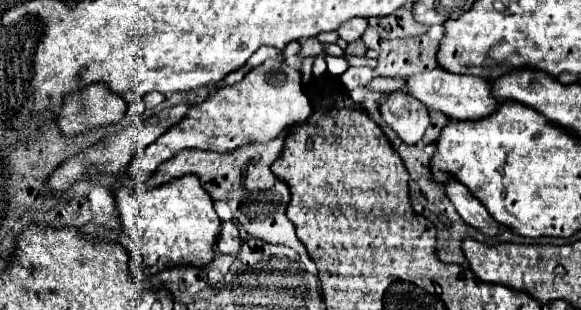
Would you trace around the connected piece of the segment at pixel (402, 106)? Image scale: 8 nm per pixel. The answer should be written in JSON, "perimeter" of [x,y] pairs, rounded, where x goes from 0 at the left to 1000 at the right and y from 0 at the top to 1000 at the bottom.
{"perimeter":[[[680,294],[673,300],[663,332],[656,339],[656,371],[666,390],[666,403],[694,448],[701,468],[714,468],[725,455],[735,403],[738,403],[738,365],[728,332],[714,326],[714,313],[701,306],[701,294]]]}

